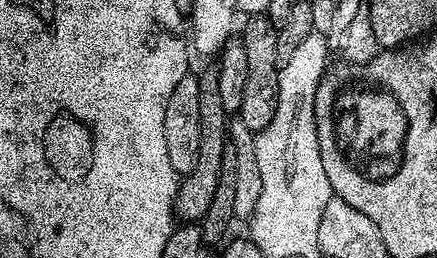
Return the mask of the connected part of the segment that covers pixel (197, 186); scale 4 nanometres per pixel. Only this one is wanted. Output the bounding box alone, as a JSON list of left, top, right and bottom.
[175,65,227,223]

